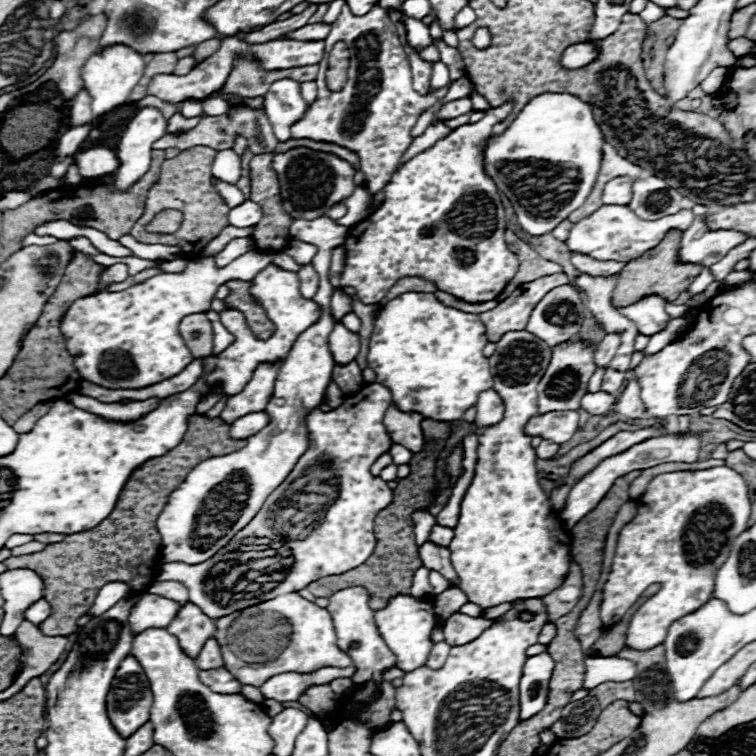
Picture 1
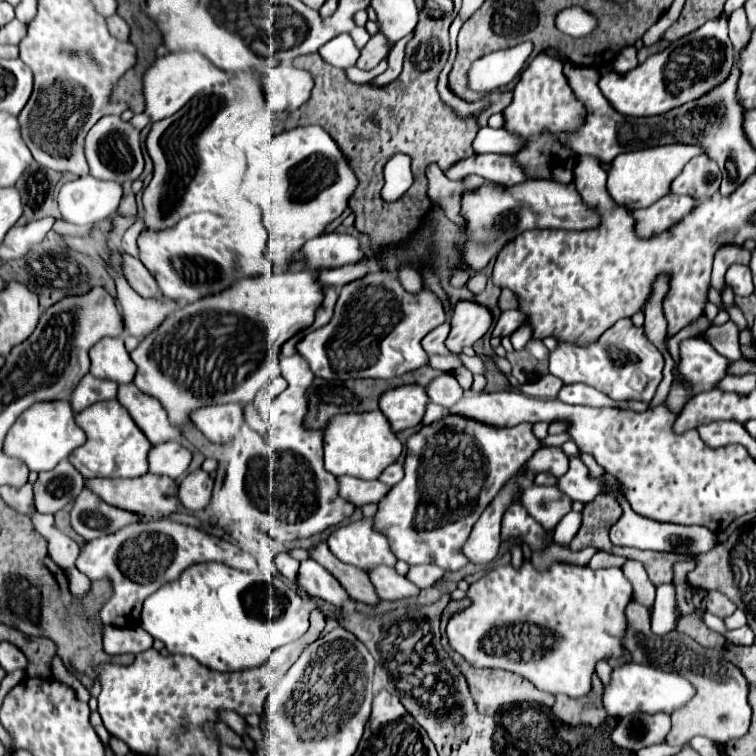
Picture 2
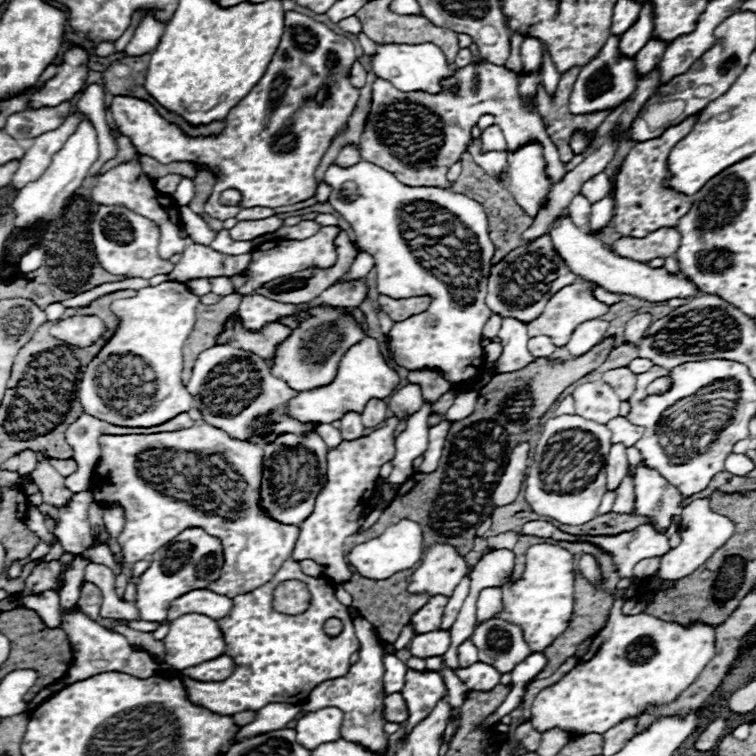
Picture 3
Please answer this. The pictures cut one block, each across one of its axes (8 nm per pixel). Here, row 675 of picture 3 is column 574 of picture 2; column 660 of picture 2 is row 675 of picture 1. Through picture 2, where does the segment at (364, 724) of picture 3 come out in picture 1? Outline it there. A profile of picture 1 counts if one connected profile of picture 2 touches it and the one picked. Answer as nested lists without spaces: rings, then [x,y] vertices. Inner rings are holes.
[[[362,586],[340,590],[328,598],[326,610],[330,612],[332,622],[334,622],[338,646],[344,652],[348,652],[354,666],[358,668],[358,672],[352,676],[354,684],[358,686],[358,684],[364,684],[370,680],[382,680],[380,672],[392,668],[396,664],[396,656],[390,652],[390,648],[384,644],[384,640],[378,634],[378,628],[374,622],[374,610],[370,610],[370,606],[368,606],[368,590],[364,590]]]

